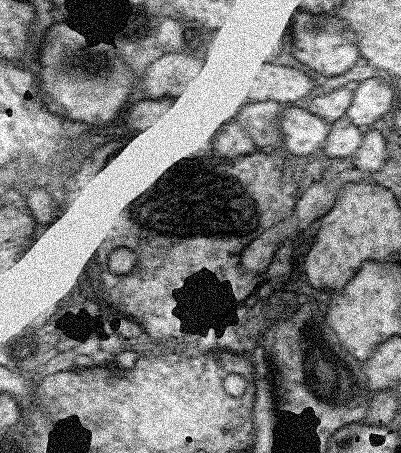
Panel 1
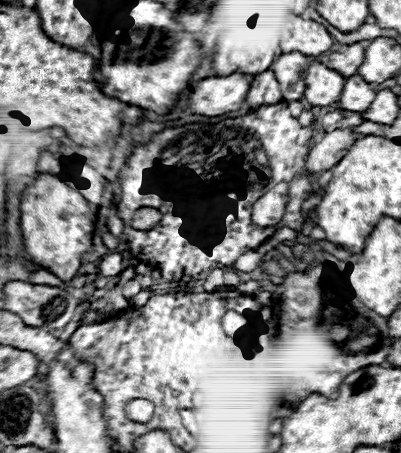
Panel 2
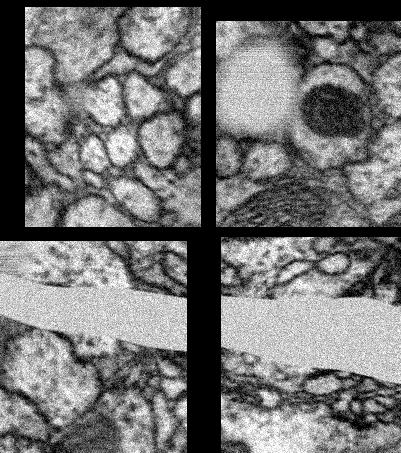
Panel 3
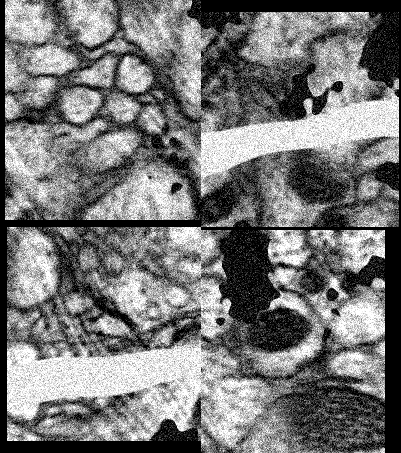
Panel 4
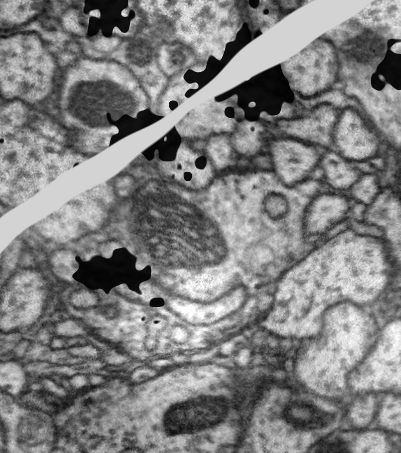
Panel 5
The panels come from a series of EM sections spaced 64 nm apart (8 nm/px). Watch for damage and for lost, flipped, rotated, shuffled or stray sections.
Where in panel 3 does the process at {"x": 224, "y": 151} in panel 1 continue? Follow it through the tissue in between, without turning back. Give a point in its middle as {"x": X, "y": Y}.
{"x": 225, "y": 161}

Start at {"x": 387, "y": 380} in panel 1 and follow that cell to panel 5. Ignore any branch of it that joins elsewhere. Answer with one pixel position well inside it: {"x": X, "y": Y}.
{"x": 400, "y": 348}

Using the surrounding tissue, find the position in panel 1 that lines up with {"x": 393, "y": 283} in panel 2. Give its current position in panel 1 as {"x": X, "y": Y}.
{"x": 370, "y": 323}

